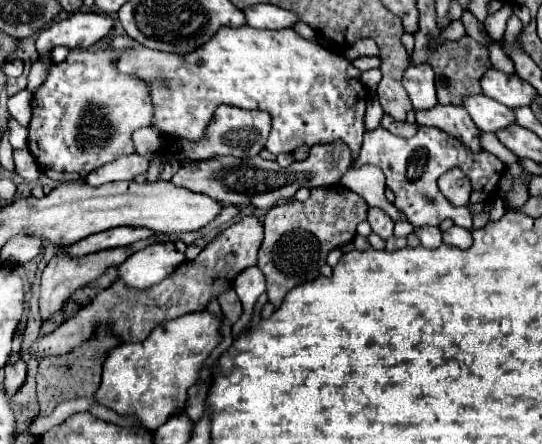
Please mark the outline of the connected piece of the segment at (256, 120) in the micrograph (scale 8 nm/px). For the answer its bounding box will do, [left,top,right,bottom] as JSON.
[174,104,272,160]

